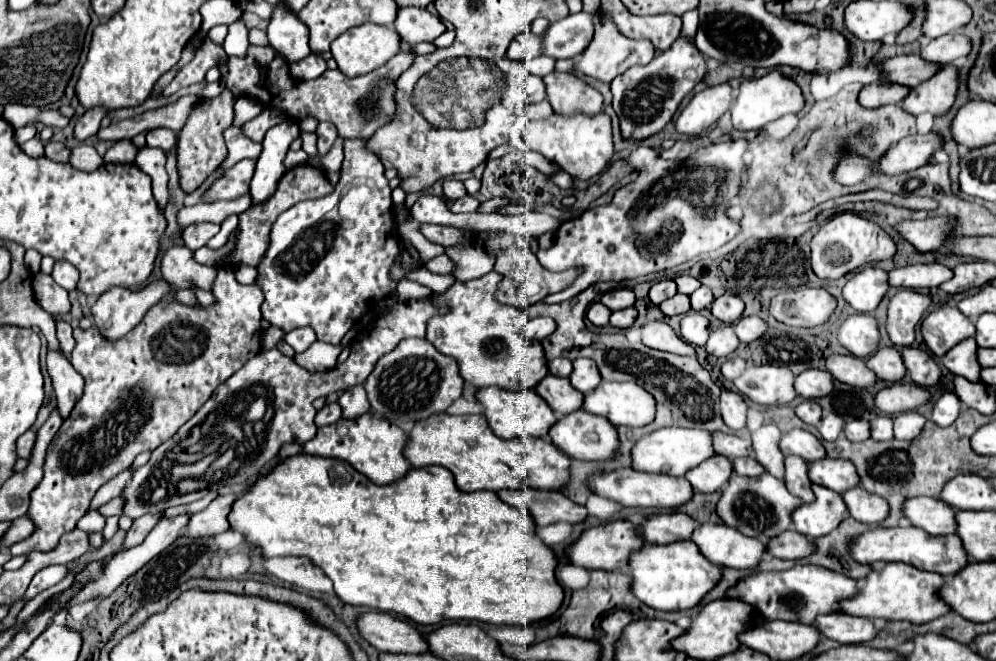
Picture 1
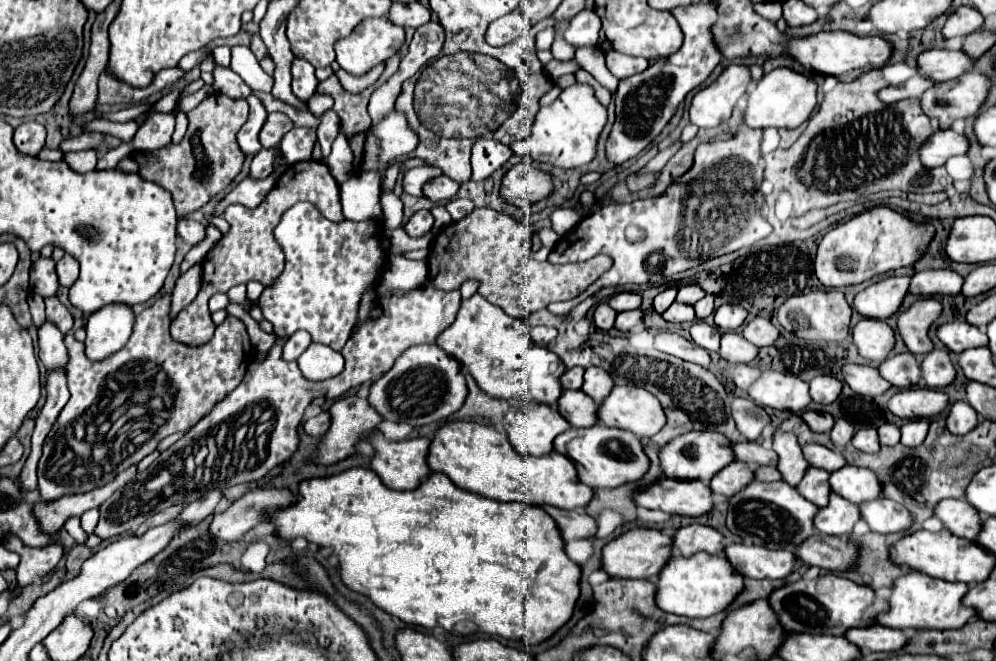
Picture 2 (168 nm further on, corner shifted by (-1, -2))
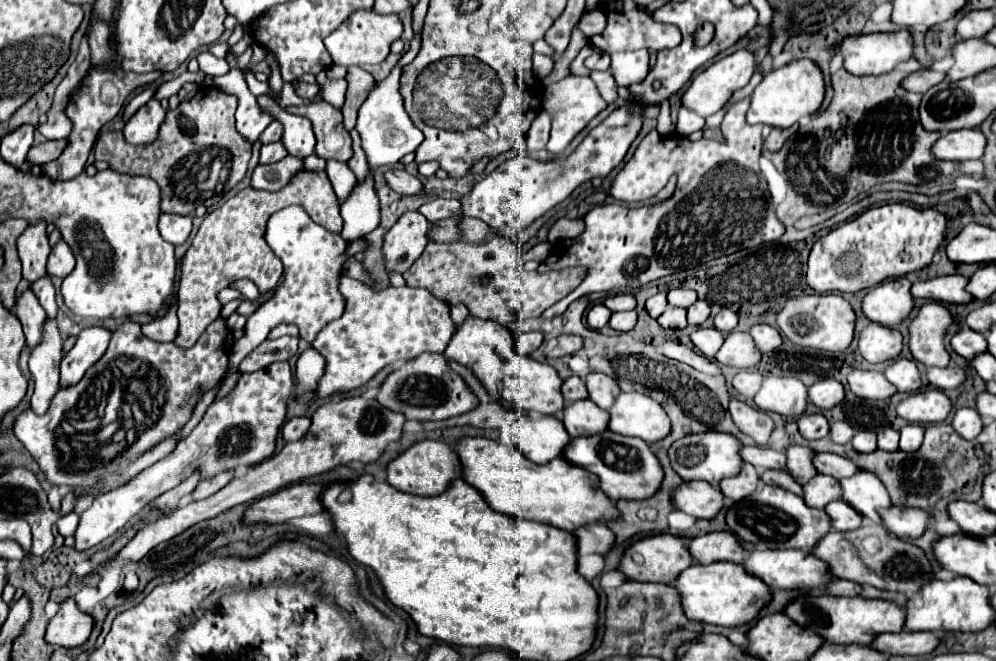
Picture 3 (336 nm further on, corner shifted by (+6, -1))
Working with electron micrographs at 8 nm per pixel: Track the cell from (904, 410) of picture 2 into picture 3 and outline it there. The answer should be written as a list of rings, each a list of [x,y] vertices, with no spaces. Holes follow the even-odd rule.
[[[921,389],[897,405],[899,417],[909,423],[943,423],[949,411],[951,401],[939,389]]]

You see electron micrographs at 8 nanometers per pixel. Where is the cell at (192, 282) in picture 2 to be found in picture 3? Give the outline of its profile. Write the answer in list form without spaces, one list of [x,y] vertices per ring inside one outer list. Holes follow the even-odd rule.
[[[173,305],[169,309],[167,317],[141,325],[141,331],[145,337],[149,337],[153,341],[173,341],[177,337],[177,307]]]

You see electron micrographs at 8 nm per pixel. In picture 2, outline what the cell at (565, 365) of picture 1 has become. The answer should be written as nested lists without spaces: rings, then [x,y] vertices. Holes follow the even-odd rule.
[[[574,366],[574,368],[568,368],[562,376],[560,376],[560,384],[564,388],[574,388],[578,390],[582,386],[582,374],[584,374],[584,368],[580,366]]]

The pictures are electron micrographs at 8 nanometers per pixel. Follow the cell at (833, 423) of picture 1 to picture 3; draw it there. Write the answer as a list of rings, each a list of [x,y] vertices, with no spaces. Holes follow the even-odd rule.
[[[839,421],[839,423],[833,423],[833,425],[831,425],[831,433],[829,433],[829,437],[831,437],[835,443],[839,443],[839,445],[849,443],[853,435],[855,435],[855,429],[853,429],[849,423]]]

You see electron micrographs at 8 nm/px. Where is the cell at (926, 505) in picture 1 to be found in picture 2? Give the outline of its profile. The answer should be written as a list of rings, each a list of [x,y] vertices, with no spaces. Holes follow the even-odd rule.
[[[942,500],[934,506],[934,516],[942,520],[946,530],[966,540],[974,540],[980,530],[980,516],[966,500]]]

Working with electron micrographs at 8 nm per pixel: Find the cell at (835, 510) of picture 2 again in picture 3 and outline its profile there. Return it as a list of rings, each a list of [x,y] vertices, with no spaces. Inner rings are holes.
[[[833,501],[825,507],[825,511],[831,517],[835,531],[851,531],[863,525],[863,515],[851,509],[851,505],[847,505],[845,501]]]

